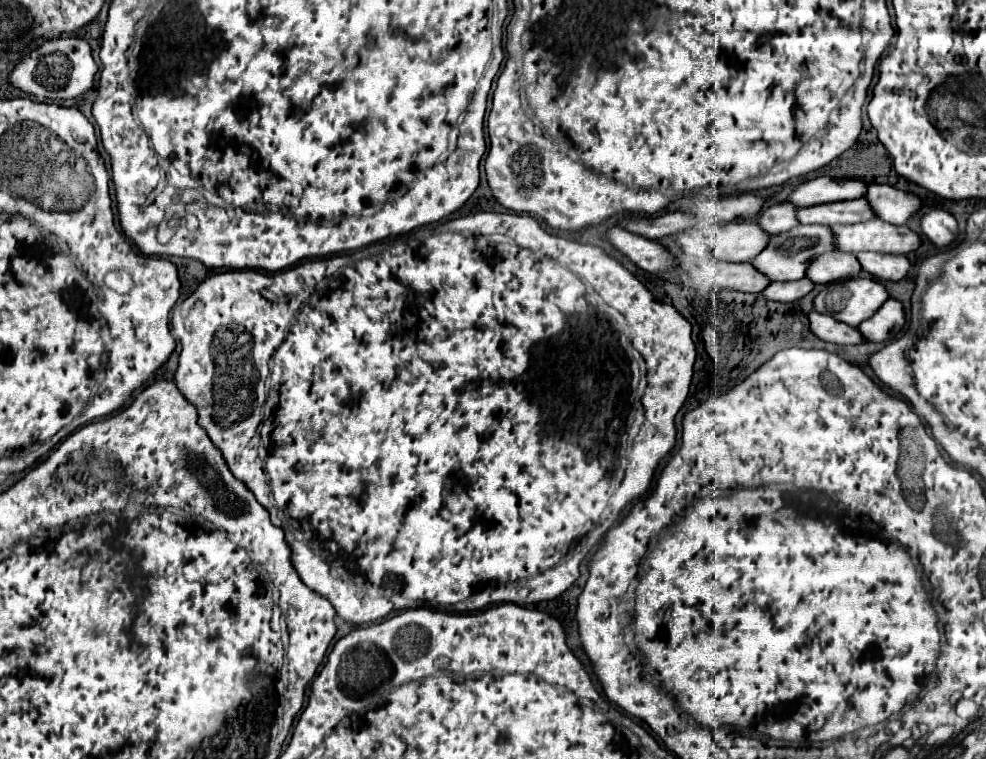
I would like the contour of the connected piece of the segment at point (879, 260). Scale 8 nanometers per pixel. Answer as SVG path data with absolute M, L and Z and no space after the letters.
M866 252L866 254L858 254L858 260L862 264L862 268L878 278L878 280L892 280L898 282L902 280L908 270L910 270L910 262L906 256L894 256L894 254L874 254L874 252Z

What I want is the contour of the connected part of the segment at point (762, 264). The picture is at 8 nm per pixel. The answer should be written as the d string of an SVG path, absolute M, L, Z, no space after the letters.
M800 224L800 226L796 226L796 230L772 236L770 246L766 246L766 250L762 250L762 254L758 254L758 258L754 258L752 264L758 266L758 270L762 270L762 274L770 276L770 280L790 282L790 280L804 278L810 262L832 250L836 250L836 244L834 244L834 232L828 226L818 226L818 224L802 226Z

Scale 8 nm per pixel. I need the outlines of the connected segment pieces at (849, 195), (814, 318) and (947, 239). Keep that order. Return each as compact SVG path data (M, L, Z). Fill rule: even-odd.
M818 176L800 184L790 194L788 200L794 202L798 208L804 208L804 206L818 206L818 204L828 204L828 202L864 198L866 190L868 190L868 184L862 180Z
M810 312L810 328L816 336L820 336L820 340L824 342L832 342L832 344L840 344L840 346L848 346L848 344L864 344L866 338L860 334L858 328L846 326L844 322L838 322L834 318L830 318L828 314L818 314L818 312Z
M930 210L922 218L922 232L930 238L932 244L936 244L938 248L944 248L954 242L958 234L958 222L946 210Z

